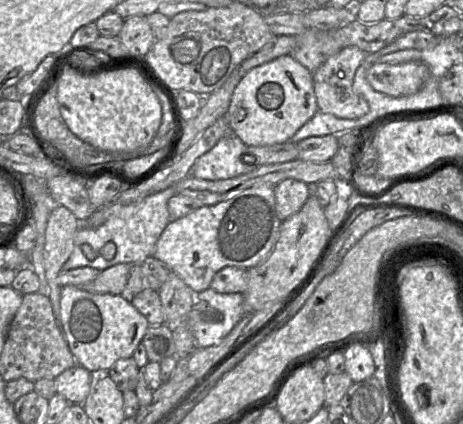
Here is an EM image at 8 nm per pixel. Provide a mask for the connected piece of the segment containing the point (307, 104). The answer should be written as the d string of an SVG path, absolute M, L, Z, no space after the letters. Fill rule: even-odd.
M284 55L245 74L226 115L232 133L247 146L266 146L289 141L317 111L312 73L291 55Z

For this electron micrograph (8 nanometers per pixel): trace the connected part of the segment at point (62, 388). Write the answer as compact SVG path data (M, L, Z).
M76 364L54 378L56 393L62 395L70 404L83 404L89 394L93 375Z

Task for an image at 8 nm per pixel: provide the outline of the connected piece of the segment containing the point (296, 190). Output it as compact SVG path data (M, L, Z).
M288 178L274 186L276 214L281 221L298 212L310 195L310 186Z

